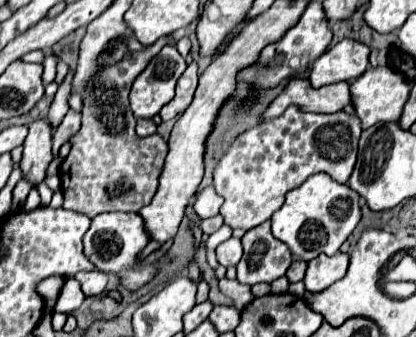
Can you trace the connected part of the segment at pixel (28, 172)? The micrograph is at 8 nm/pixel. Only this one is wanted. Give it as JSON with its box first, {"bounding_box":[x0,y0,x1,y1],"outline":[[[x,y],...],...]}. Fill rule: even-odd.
{"bounding_box":[21,120,53,188],"outline":[[[37,120],[29,126],[29,134],[23,142],[23,158],[21,158],[21,174],[23,178],[37,188],[45,176],[47,176],[47,166],[53,160],[51,154],[51,126],[45,120]]]}

